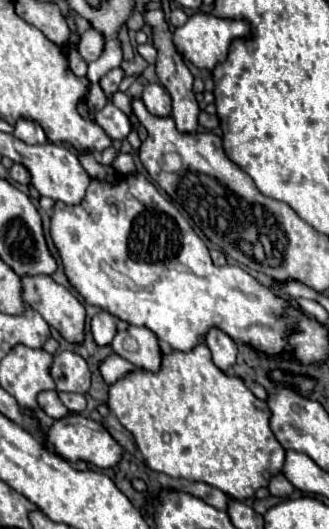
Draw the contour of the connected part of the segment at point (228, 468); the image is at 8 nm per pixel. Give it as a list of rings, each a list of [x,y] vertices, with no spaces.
[[[200,344],[184,354],[164,354],[162,368],[156,374],[134,370],[126,378],[118,380],[110,386],[108,408],[118,416],[120,424],[132,432],[144,464],[150,466],[150,470],[166,476],[204,482],[222,490],[234,500],[246,500],[252,498],[258,488],[266,488],[270,478],[282,470],[284,448],[268,428],[270,410],[266,402],[258,400],[240,378],[220,372],[212,362],[206,344]]]

